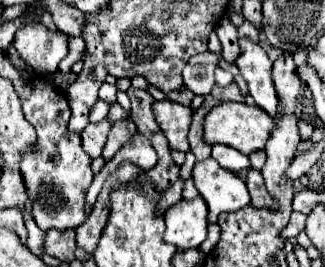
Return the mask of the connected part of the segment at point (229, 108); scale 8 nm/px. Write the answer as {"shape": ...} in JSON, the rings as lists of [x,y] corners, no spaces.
{"shape":[[[221,102],[203,118],[203,140],[211,146],[225,144],[239,150],[241,154],[251,154],[259,148],[265,148],[265,142],[269,140],[273,126],[275,126],[273,118],[257,106],[239,104],[239,102]]]}

